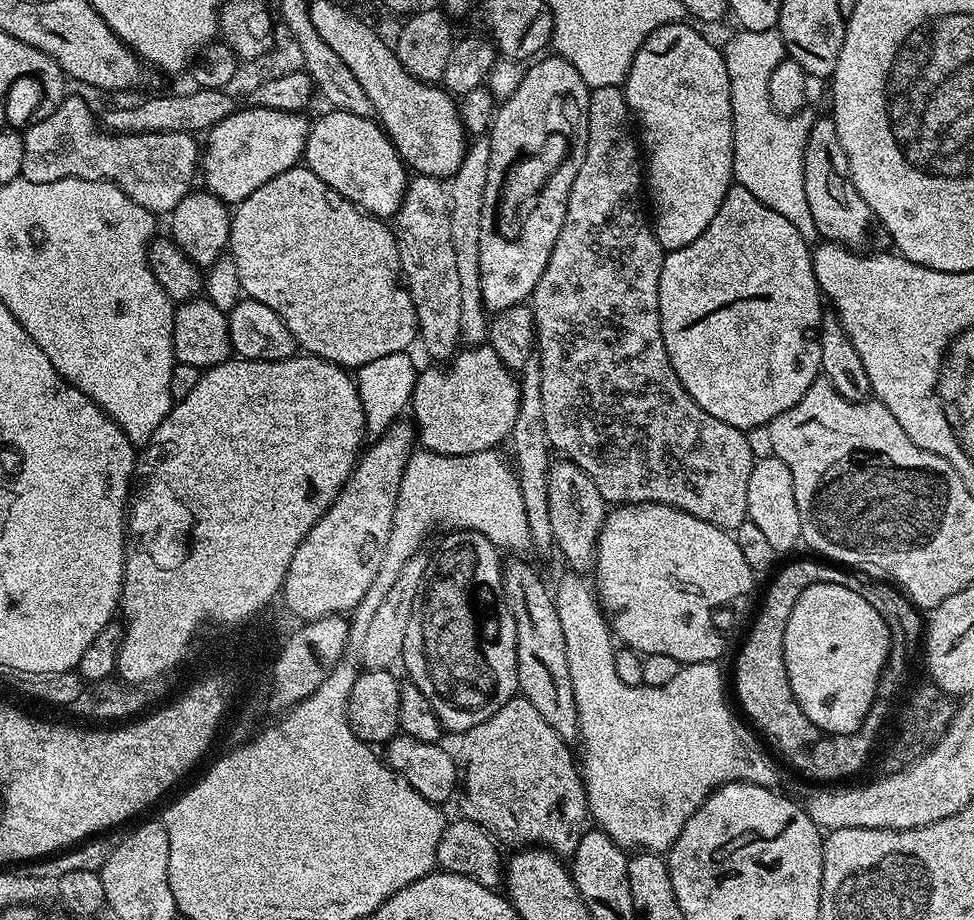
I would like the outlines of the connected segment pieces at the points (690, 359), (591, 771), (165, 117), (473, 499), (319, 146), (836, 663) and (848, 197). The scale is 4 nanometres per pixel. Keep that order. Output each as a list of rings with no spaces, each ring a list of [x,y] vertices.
[[[739,186],[728,189],[726,198],[722,198],[722,206],[718,206],[718,214],[714,214],[710,226],[690,242],[690,246],[682,246],[678,250],[665,255],[660,267],[660,281],[658,282],[658,310],[660,311],[660,329],[666,346],[666,354],[670,358],[670,366],[674,366],[674,374],[678,374],[678,382],[706,410],[706,414],[714,414],[718,422],[726,422],[726,426],[734,426],[741,430],[747,430],[754,426],[769,424],[778,414],[790,410],[810,390],[810,386],[821,375],[820,371],[820,300],[822,304],[822,293],[816,285],[816,275],[812,269],[813,249],[794,230],[794,225],[782,214],[770,210],[770,206],[762,206],[750,190]]]
[[[564,570],[557,582],[554,584],[554,599],[556,602],[556,613],[558,622],[562,622],[562,639],[566,641],[566,666],[570,666],[570,686],[574,688],[574,706],[578,710],[578,722],[580,723],[580,735],[578,745],[584,751],[582,756],[582,775],[584,778],[584,789],[588,795],[588,811],[591,819],[596,819],[595,827],[604,832],[619,848],[625,850],[643,850],[645,852],[655,852],[657,854],[667,853],[669,848],[674,846],[678,834],[682,834],[682,826],[702,806],[702,802],[708,799],[712,789],[720,788],[724,784],[733,784],[741,780],[747,784],[757,784],[763,788],[776,788],[779,785],[780,772],[776,769],[776,764],[764,753],[765,745],[761,737],[739,715],[732,713],[732,708],[728,705],[728,700],[724,697],[724,676],[720,673],[720,664],[685,664],[678,670],[678,675],[666,686],[657,688],[631,688],[614,674],[614,657],[616,648],[614,647],[614,637],[606,623],[606,617],[594,595],[593,589],[583,584],[581,577],[571,570]]]
[[[197,87],[196,92],[180,92],[177,96],[152,96],[141,104],[129,108],[112,108],[102,116],[107,131],[117,136],[142,134],[143,132],[190,132],[204,134],[222,122],[234,111],[234,104],[227,91],[218,88]]]
[[[427,450],[413,451],[412,456],[406,462],[406,470],[402,474],[398,486],[396,509],[390,526],[390,538],[386,542],[386,554],[382,558],[382,566],[378,566],[378,574],[374,578],[374,582],[370,582],[370,590],[366,590],[366,594],[362,594],[362,602],[358,602],[358,606],[350,613],[348,638],[353,645],[358,646],[362,642],[362,638],[366,638],[366,629],[370,627],[370,622],[373,620],[374,613],[377,612],[383,596],[390,591],[390,585],[393,584],[394,578],[398,578],[402,566],[406,566],[406,562],[410,562],[412,555],[421,551],[420,543],[427,538],[428,531],[435,524],[445,524],[445,529],[448,530],[480,532],[497,548],[501,550],[509,548],[512,554],[524,554],[520,552],[528,552],[532,548],[530,526],[526,522],[526,506],[522,502],[520,483],[513,465],[507,459],[504,461],[498,453],[499,451],[489,450],[465,456],[447,456]]]
[[[328,110],[328,113],[317,124],[315,121],[309,127],[303,159],[306,161],[308,171],[318,174],[324,188],[333,188],[338,194],[346,197],[350,203],[355,204],[357,208],[368,212],[371,216],[381,218],[395,217],[404,197],[404,187],[407,186],[410,179],[404,161],[396,153],[396,147],[392,145],[392,140],[384,133],[384,129],[380,127],[379,123],[367,116],[349,112]]]
[[[820,584],[808,588],[804,596],[800,596],[800,601],[796,603],[796,612],[792,612],[792,617],[786,622],[786,632],[782,638],[782,650],[784,651],[784,676],[792,679],[792,688],[796,688],[796,699],[800,705],[804,704],[804,712],[816,720],[816,724],[824,728],[832,728],[832,732],[848,732],[848,728],[856,728],[860,725],[860,716],[864,716],[864,711],[868,709],[868,700],[872,700],[872,687],[876,681],[876,672],[880,672],[880,663],[884,660],[884,648],[888,648],[888,636],[884,636],[884,621],[872,608],[868,608],[865,600],[860,600],[860,596],[852,596],[852,592],[844,592],[844,588],[835,588],[834,585]]]
[[[824,114],[821,120],[820,117],[813,119],[812,128],[808,131],[804,147],[804,181],[817,233],[833,244],[855,245],[855,240],[863,234],[864,227],[868,220],[873,219],[873,214],[848,174],[846,150],[842,150],[842,142],[838,142],[831,115]]]

